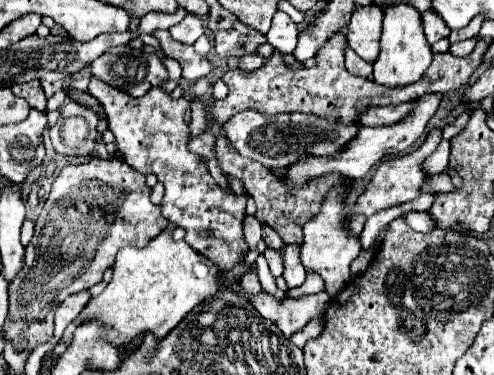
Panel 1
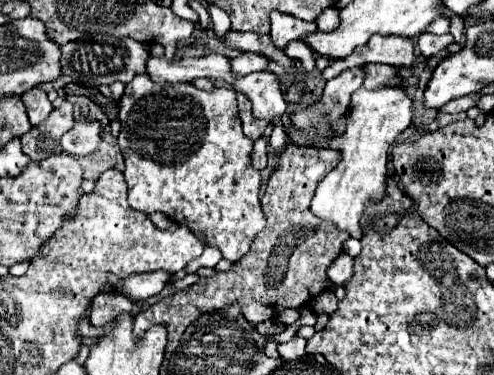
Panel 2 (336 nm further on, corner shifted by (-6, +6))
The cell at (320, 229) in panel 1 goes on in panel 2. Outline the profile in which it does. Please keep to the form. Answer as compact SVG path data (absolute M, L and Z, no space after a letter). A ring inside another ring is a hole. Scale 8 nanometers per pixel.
M403 82L399 86L381 86L373 92L359 88L351 96L351 106L345 120L345 132L333 137L329 144L329 148L341 154L341 160L319 182L311 202L311 212L323 222L333 224L349 236L361 240L361 218L365 208L381 202L387 190L389 148L395 144L399 132L409 128L413 120L413 98L409 94L409 84Z

